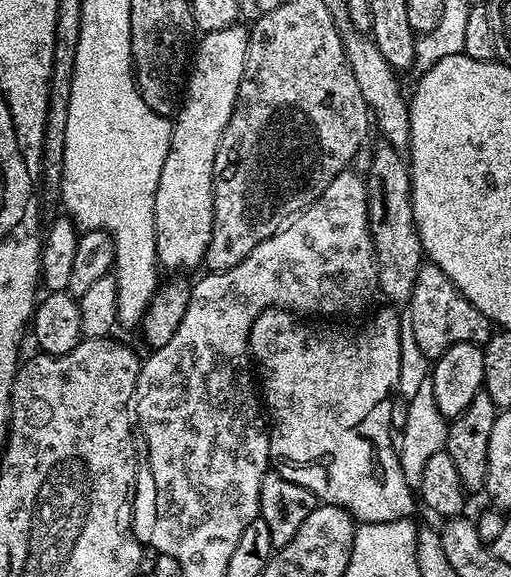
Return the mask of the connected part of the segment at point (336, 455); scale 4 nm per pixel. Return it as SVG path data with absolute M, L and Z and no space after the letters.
M272 307L257 315L249 331L249 348L261 382L261 401L269 418L270 468L305 487L320 502L347 509L359 523L401 521L412 516L415 505L417 509L417 497L399 462L390 425L390 405L403 369L403 337L399 334L398 312L386 308L372 319L371 325L360 329L330 329L327 323L315 323L310 329L303 322L306 320L296 314Z

